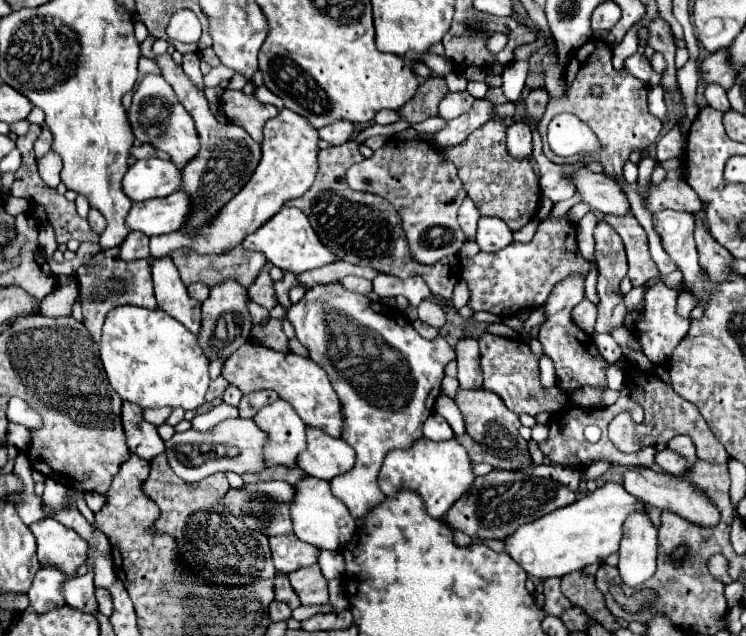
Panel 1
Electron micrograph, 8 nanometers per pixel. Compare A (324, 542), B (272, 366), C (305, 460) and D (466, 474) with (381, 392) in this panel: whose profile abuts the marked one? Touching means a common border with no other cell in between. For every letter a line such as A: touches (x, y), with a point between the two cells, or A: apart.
A: touches (341, 500)
B: touches (334, 391)
C: touches (354, 460)
D: touches (383, 461)

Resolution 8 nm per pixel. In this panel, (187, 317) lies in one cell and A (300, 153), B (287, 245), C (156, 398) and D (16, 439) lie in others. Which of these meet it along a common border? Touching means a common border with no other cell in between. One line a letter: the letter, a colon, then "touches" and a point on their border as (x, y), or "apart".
A: touches (160, 258)
B: apart
C: touches (177, 321)
D: apart

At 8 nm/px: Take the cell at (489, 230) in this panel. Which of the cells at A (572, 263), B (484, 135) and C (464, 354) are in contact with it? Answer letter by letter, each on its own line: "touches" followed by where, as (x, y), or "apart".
A: touches (498, 250)
B: touches (500, 219)
C: apart

